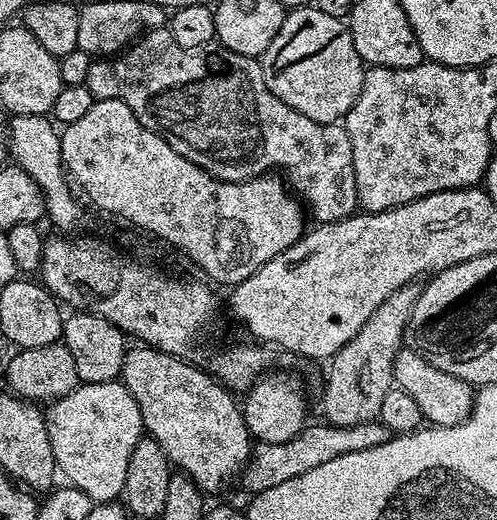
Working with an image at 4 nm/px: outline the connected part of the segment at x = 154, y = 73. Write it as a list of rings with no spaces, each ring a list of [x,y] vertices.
[[[170,28],[148,29],[142,37],[128,45],[118,56],[112,55],[106,59],[92,60],[85,84],[89,87],[89,91],[94,95],[96,101],[117,99],[121,103],[125,103],[125,107],[129,107],[129,111],[133,111],[136,119],[149,131],[153,131],[161,139],[165,139],[165,143],[169,143],[169,147],[173,147],[173,151],[177,151],[177,155],[185,155],[185,159],[197,163],[197,167],[201,167],[217,179],[247,181],[251,177],[262,177],[270,174],[272,170],[283,169],[282,176],[285,178],[286,184],[293,190],[294,196],[298,197],[305,206],[306,212],[310,216],[312,213],[316,217],[314,219],[316,222],[340,221],[356,212],[359,200],[357,199],[357,179],[353,175],[353,145],[349,143],[346,128],[339,123],[321,123],[309,119],[309,115],[301,115],[301,111],[293,111],[293,107],[289,107],[289,103],[277,99],[277,95],[273,95],[273,91],[269,91],[269,87],[265,83],[262,64],[256,58],[237,55],[237,51],[229,51],[224,45],[218,43],[212,43],[205,47],[180,47],[173,40]]]

